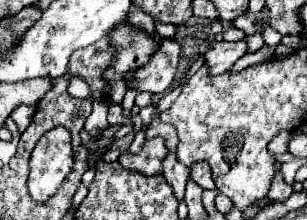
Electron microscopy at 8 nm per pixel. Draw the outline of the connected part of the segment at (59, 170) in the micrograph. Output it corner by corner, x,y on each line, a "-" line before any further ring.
65,127
47,131
29,159
29,193
37,203
45,203
55,195
63,179
73,167
71,135

